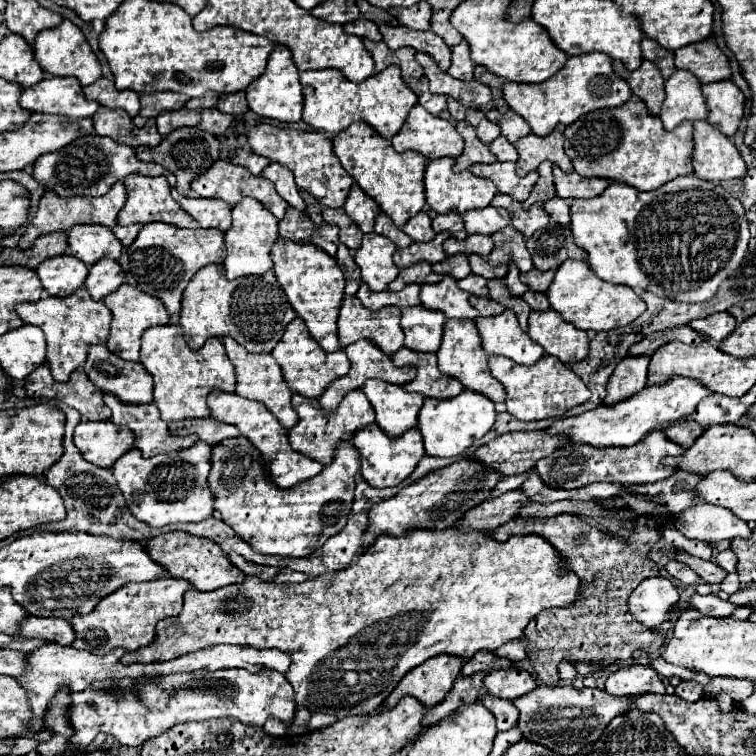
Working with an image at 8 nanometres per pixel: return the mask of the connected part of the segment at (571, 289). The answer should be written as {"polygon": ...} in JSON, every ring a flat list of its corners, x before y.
{"polygon":[[563,261,555,271,555,279,547,291,551,307,559,311,565,321,577,325,577,329,583,331,611,331,615,327,633,323,647,309,645,301,631,287,605,283,583,265,587,265,587,261]]}

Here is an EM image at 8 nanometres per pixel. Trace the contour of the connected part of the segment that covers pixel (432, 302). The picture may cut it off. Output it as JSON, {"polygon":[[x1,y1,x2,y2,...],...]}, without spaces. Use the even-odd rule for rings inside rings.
{"polygon":[[443,277,439,283,421,285,421,305,427,309,439,309,445,317,475,319,479,315,479,311,469,303,469,293,459,289,453,277]]}

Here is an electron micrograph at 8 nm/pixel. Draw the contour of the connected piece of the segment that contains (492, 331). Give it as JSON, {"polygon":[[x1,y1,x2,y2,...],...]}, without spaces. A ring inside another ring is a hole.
{"polygon":[[509,309,493,317,477,317,475,325,489,355,503,355,521,365,531,365,545,355,541,345,531,341,519,327,515,313]]}

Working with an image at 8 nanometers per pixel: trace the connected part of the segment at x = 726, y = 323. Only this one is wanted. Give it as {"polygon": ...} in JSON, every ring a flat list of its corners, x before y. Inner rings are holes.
{"polygon":[[721,311,721,313,713,313,709,317,703,317,703,319,695,319,691,321,689,325,693,325,695,331,703,333,707,339,715,339,715,341,721,341,725,339,729,333,735,331,737,327,737,319,727,313,727,311]]}

